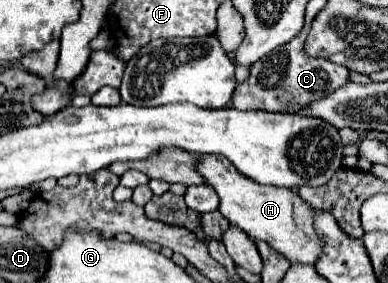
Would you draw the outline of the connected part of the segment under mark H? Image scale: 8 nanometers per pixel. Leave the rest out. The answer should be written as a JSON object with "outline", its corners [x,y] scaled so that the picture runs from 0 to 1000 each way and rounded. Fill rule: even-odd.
{"outline":[[[495,544],[495,551],[505,565],[505,601],[531,636],[531,650],[557,671],[567,700],[562,749],[577,756],[577,770],[598,799],[644,827],[649,848],[691,855],[711,890],[732,898],[747,926],[778,926],[778,933],[814,926],[830,876],[804,806],[809,756],[804,756],[799,721],[789,721],[768,686],[747,678],[742,664],[680,657],[613,615],[598,572],[588,572],[567,544],[521,544],[521,551]]]}

